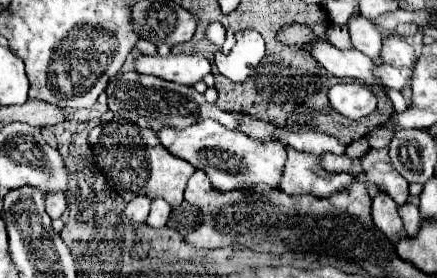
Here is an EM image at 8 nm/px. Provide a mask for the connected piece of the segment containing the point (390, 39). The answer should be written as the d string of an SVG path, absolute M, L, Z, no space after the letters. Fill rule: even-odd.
M397 34L383 36L383 48L379 56L383 58L385 64L391 64L391 66L405 66L405 68L415 66L413 46L405 42L403 36L397 36Z

